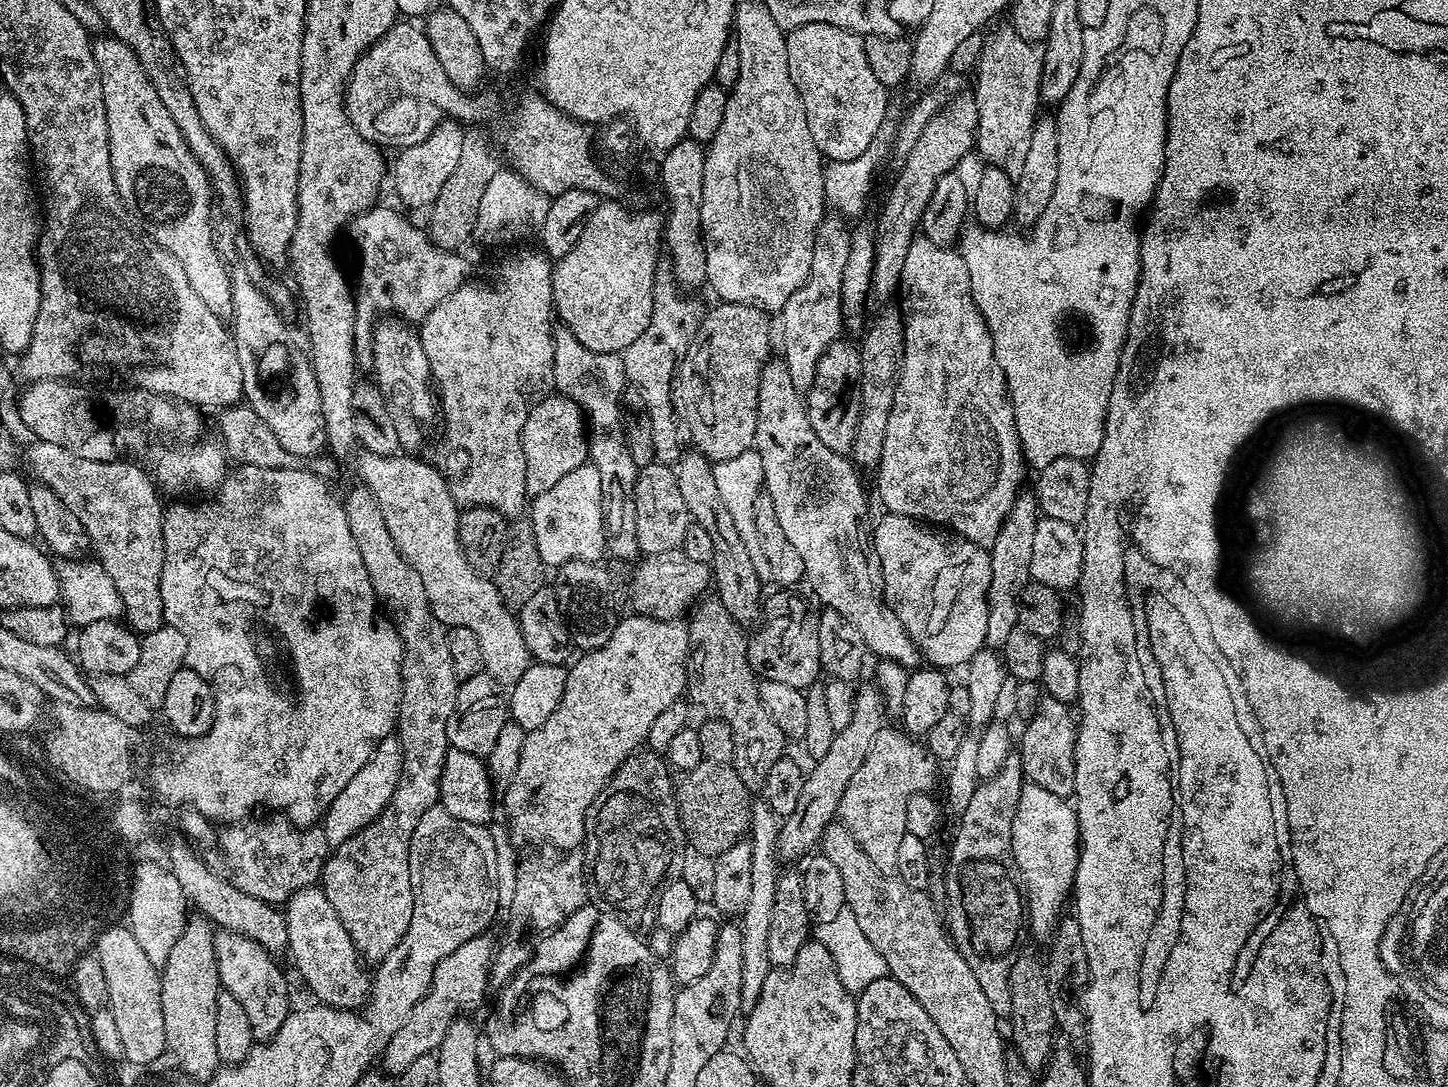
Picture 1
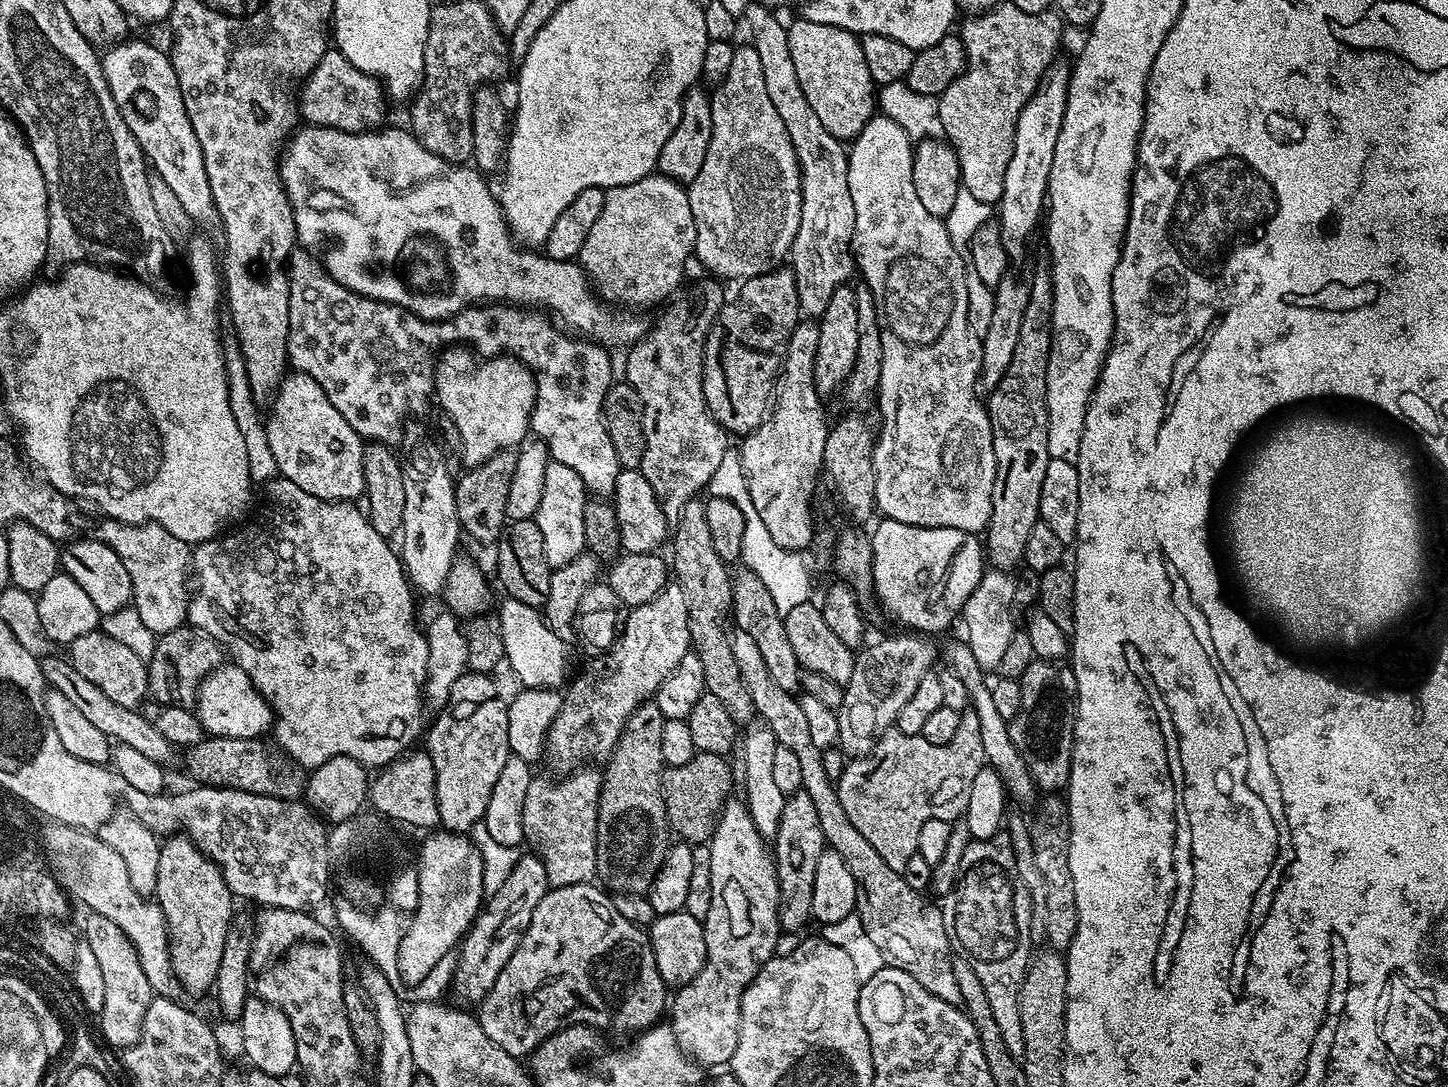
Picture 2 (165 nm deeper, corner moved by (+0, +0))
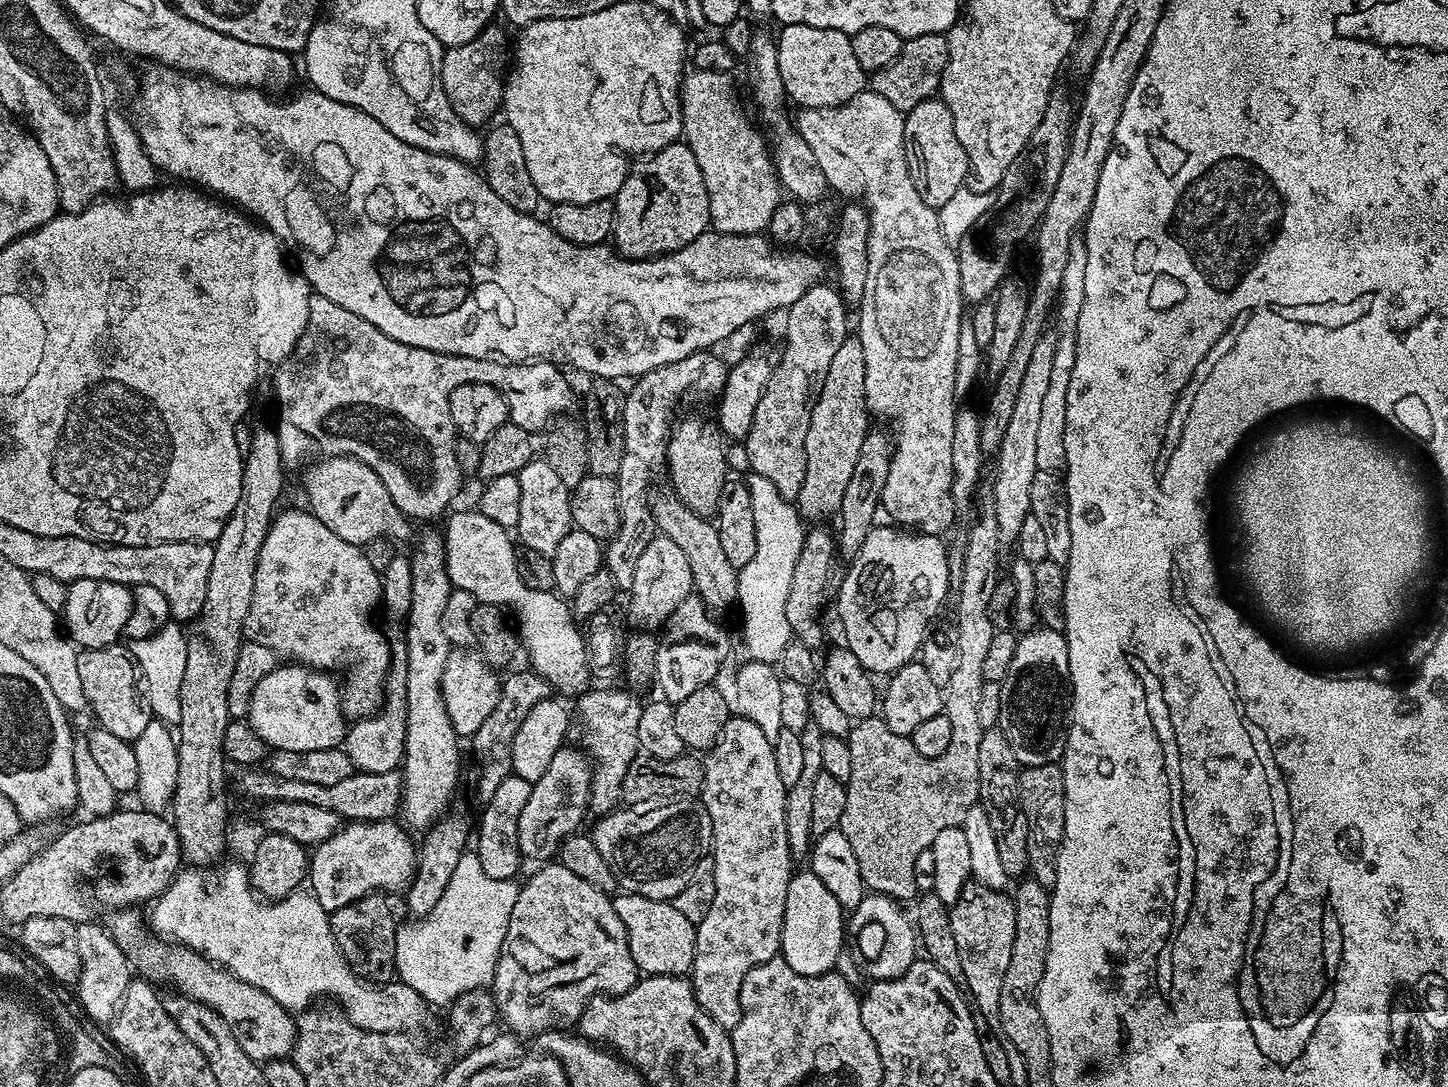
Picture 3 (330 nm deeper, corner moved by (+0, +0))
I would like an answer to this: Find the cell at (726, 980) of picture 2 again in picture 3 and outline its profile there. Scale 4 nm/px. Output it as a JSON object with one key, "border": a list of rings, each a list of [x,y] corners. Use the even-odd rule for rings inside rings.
{"border":[[[732,714],[716,744],[706,752],[702,763],[704,765],[702,803],[706,814],[710,814],[710,822],[712,823],[710,855],[714,862],[714,902],[710,905],[706,918],[702,918],[702,922],[696,925],[696,953],[694,954],[690,979],[694,994],[698,998],[698,1006],[702,1006],[702,1010],[710,1018],[714,1018],[714,1022],[718,1022],[724,1028],[731,1030],[738,1026],[738,1022],[742,1018],[742,1002],[740,1001],[742,978],[746,978],[746,974],[750,974],[750,970],[754,966],[758,966],[767,960],[773,960],[780,952],[782,918],[786,910],[786,890],[790,886],[794,875],[794,867],[792,868],[794,857],[790,850],[790,842],[786,836],[786,794],[788,790],[782,786],[782,778],[778,775],[778,765],[774,763],[772,742],[766,738],[766,734],[762,734],[762,730],[758,730],[758,726],[754,726],[754,722],[750,722],[750,718],[742,718]]]}

